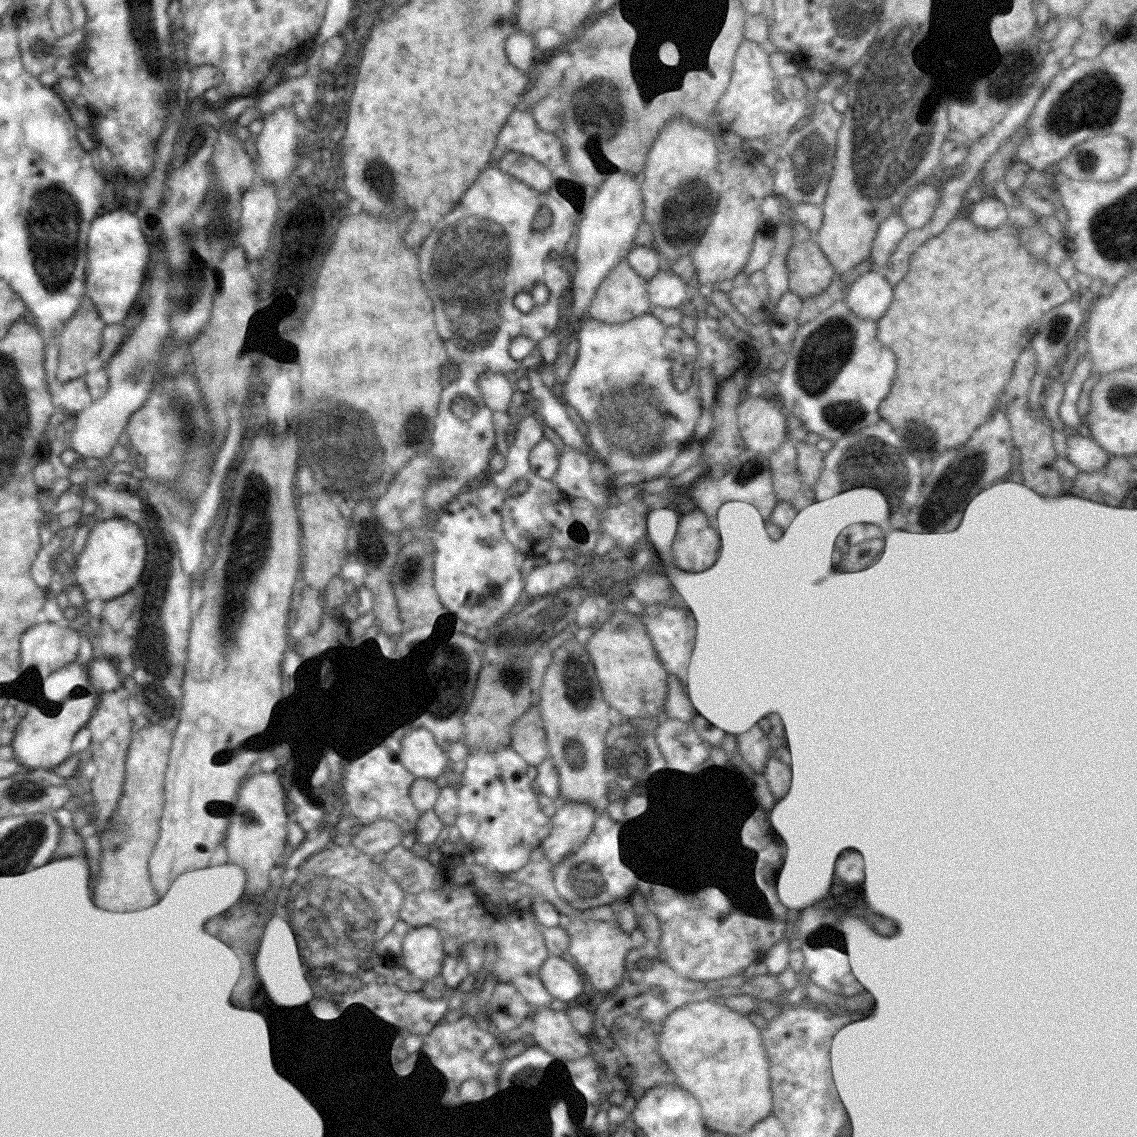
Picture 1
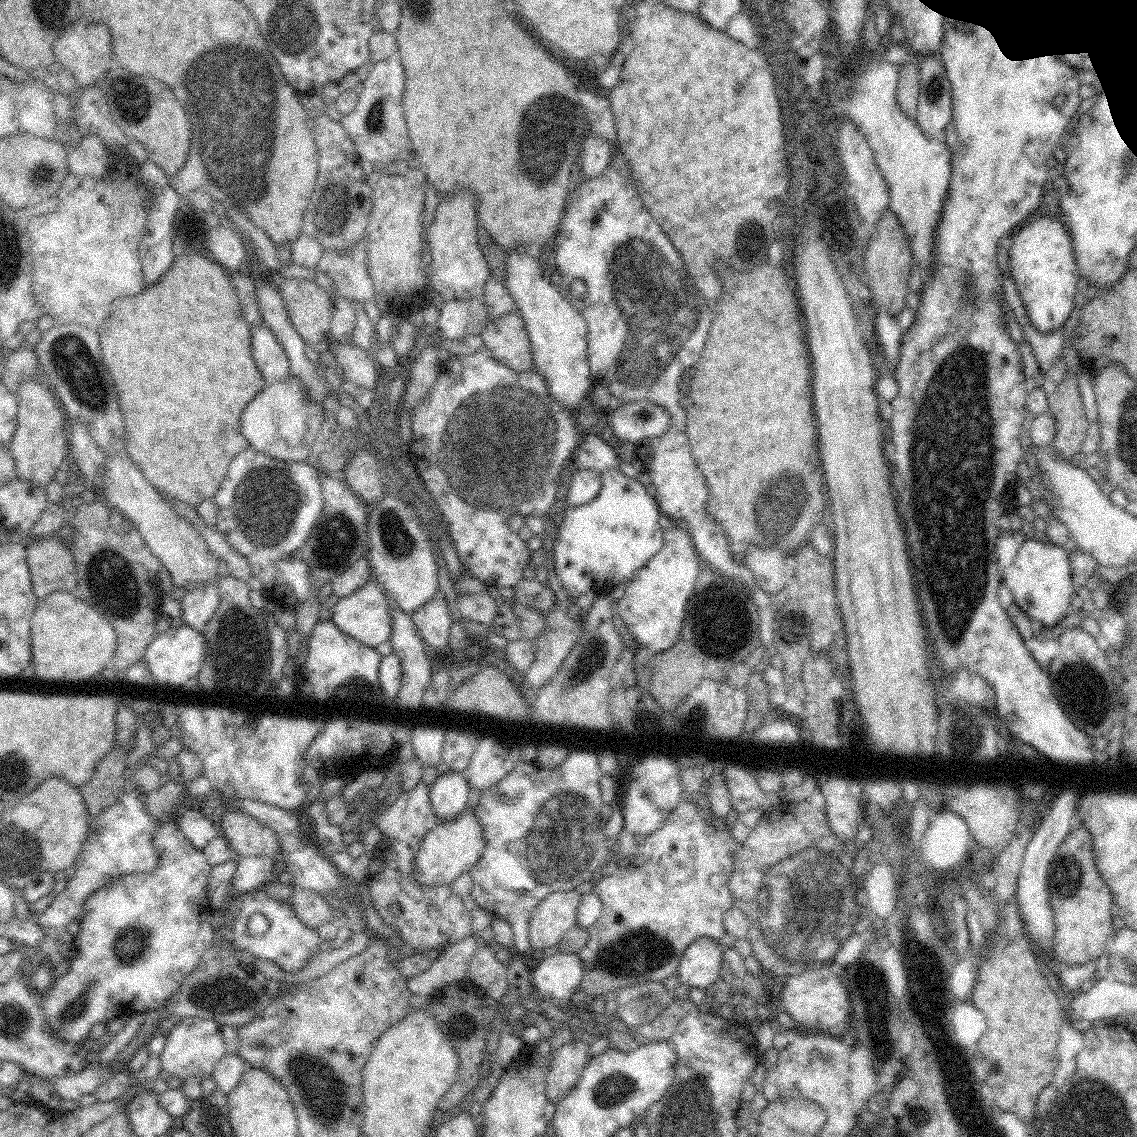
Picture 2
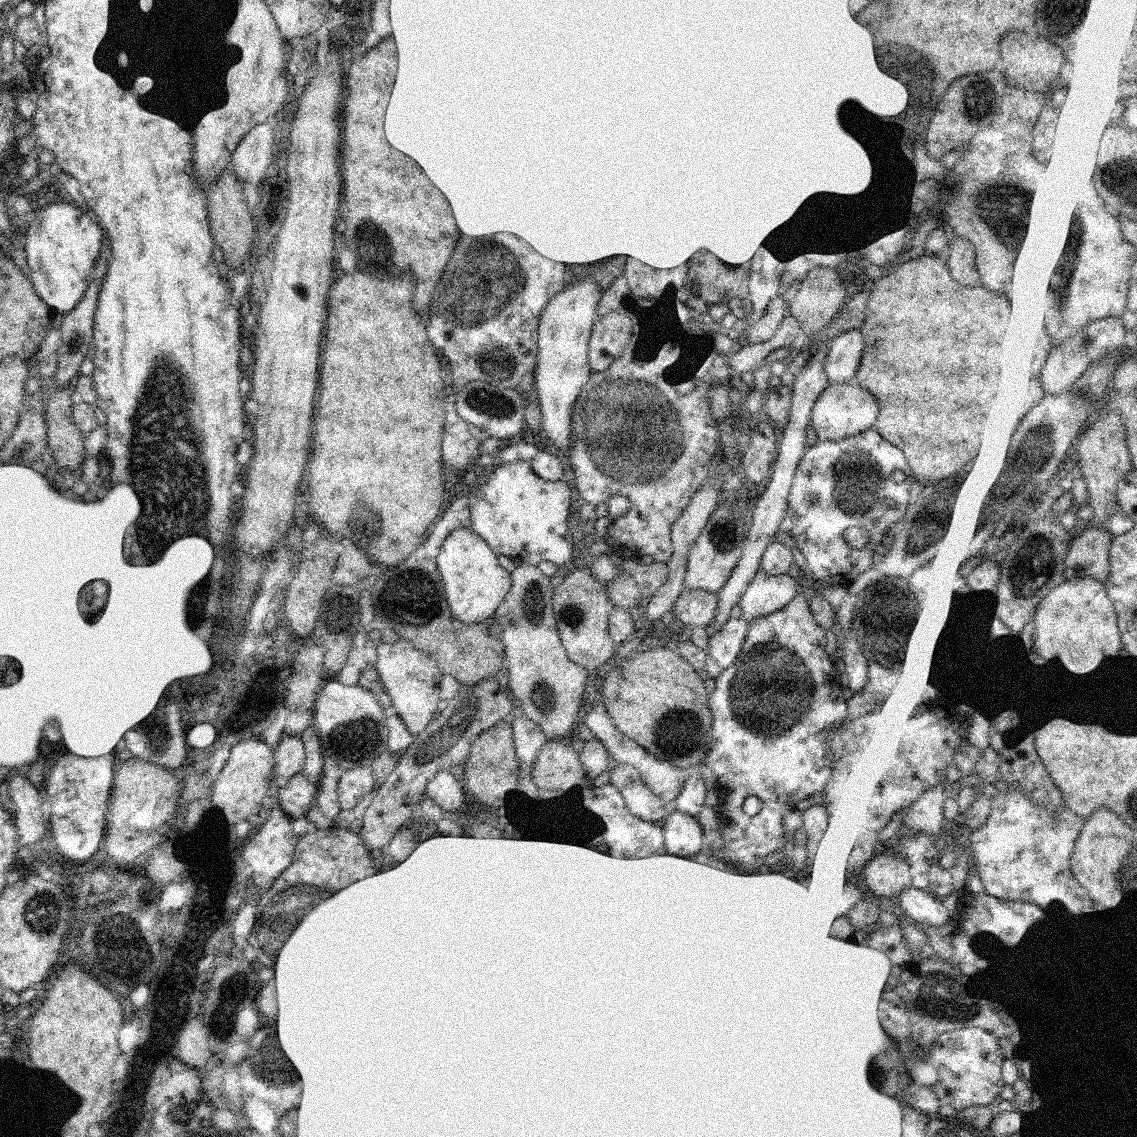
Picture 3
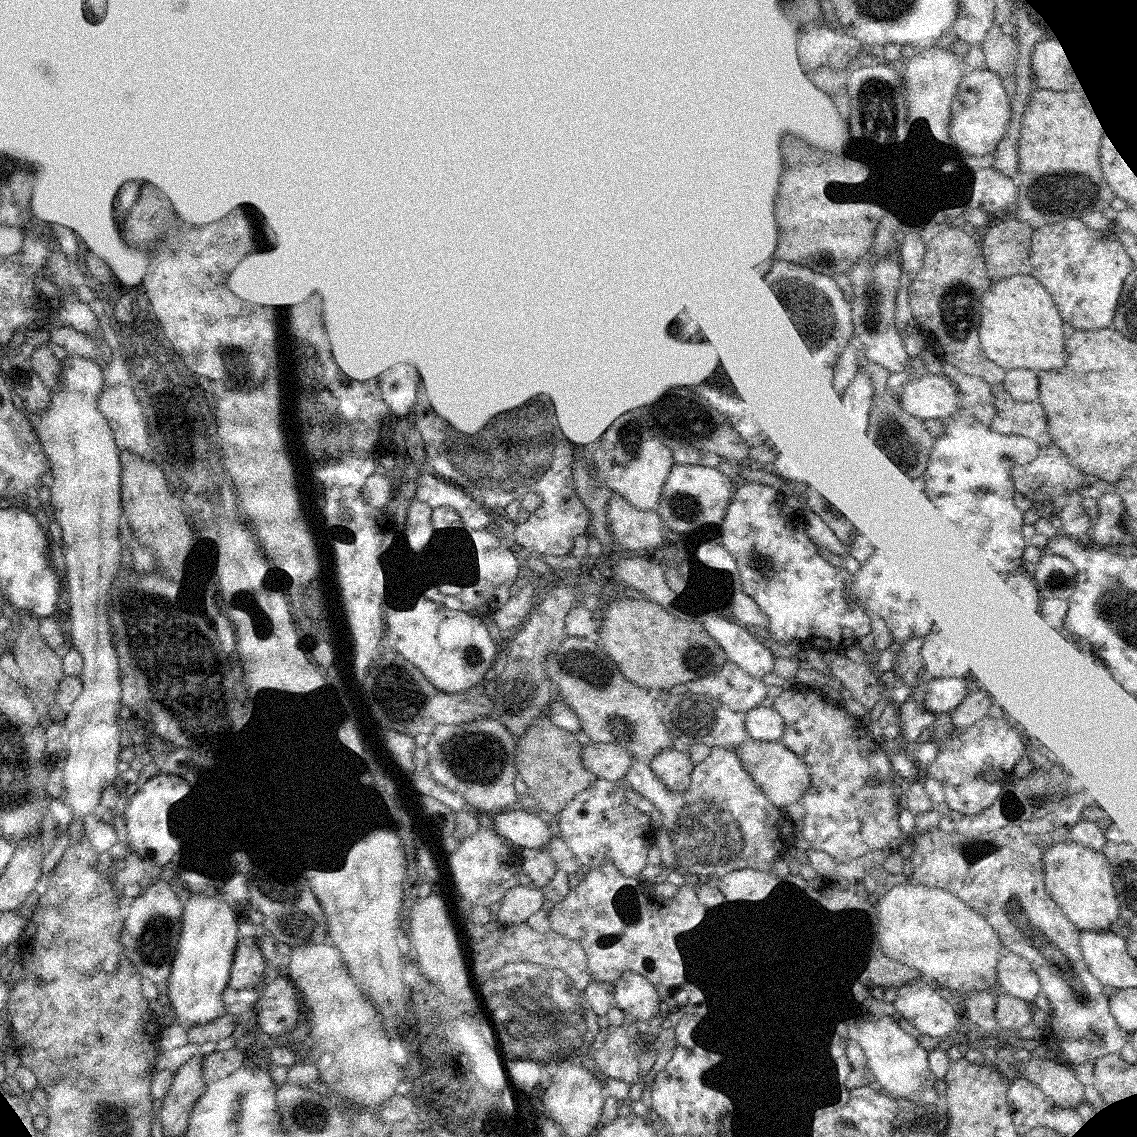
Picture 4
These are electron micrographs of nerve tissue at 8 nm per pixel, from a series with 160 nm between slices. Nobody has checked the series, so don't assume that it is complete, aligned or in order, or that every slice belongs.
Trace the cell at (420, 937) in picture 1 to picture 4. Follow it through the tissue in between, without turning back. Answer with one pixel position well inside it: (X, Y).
(636, 996)

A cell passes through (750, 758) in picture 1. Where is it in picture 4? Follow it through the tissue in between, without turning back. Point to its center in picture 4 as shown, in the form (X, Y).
(741, 607)

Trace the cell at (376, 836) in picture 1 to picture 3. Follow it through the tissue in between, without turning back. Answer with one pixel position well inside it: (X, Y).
(446, 743)

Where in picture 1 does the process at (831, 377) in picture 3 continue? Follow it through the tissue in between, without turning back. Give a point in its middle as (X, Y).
(871, 295)

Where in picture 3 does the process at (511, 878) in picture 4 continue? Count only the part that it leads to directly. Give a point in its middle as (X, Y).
(357, 784)

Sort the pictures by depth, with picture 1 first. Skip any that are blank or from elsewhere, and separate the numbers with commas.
1, 4, 2, 3

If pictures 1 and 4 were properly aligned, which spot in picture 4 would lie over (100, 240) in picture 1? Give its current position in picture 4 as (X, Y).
(3, 540)

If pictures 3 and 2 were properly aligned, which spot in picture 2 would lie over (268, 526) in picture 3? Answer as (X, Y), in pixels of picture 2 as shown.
(859, 549)

